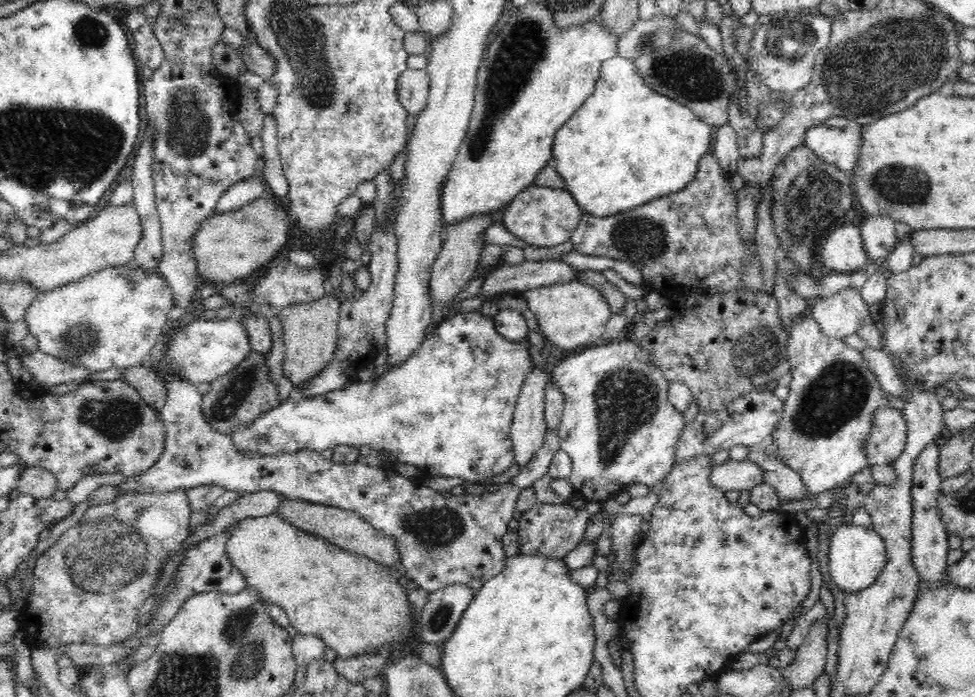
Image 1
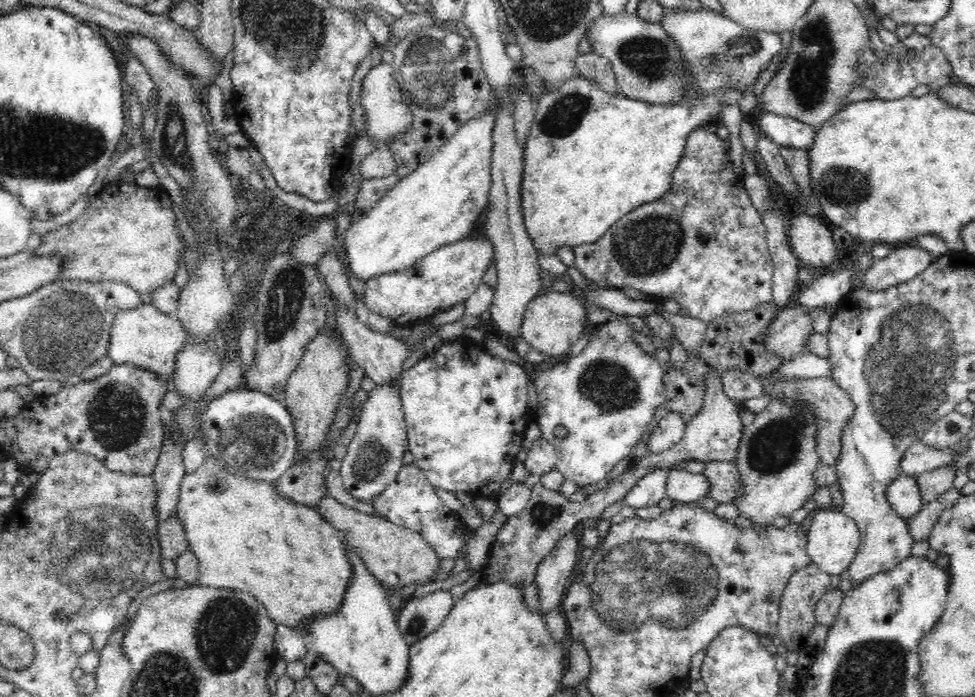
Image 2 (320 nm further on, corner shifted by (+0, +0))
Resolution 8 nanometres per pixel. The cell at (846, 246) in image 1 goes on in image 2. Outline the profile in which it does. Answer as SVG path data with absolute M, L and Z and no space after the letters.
M791 213L787 233L792 252L804 264L826 268L838 259L833 232L821 218Z

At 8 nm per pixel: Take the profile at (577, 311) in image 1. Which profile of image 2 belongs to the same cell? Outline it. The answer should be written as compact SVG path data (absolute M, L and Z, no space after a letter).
M548 291L529 302L520 326L521 336L534 350L543 355L554 357L566 355L571 346L583 335L586 314L587 310L572 293Z

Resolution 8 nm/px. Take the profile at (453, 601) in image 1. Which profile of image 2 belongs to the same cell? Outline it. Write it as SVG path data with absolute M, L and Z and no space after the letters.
M434 591L422 597L412 596L411 600L399 610L397 623L410 645L426 638L436 630L449 615L454 606L450 591Z

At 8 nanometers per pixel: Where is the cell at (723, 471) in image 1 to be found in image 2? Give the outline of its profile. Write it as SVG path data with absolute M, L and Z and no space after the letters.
M669 470L666 496L673 501L694 503L699 498L709 495L710 483L700 474L686 470Z

